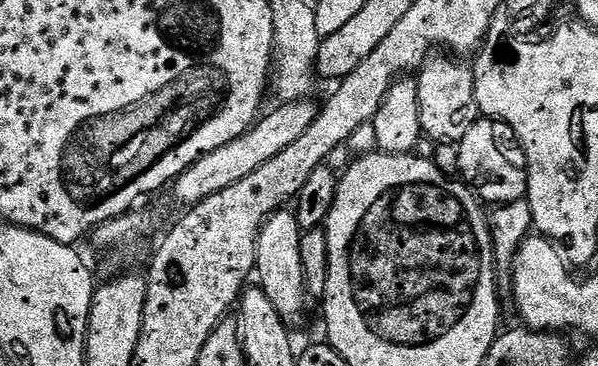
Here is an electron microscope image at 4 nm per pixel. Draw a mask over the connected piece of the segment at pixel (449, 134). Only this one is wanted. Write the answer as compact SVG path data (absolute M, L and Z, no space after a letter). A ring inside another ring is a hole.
M433 55L416 74L419 91L419 123L424 136L436 143L461 142L479 118L473 70L453 55Z

